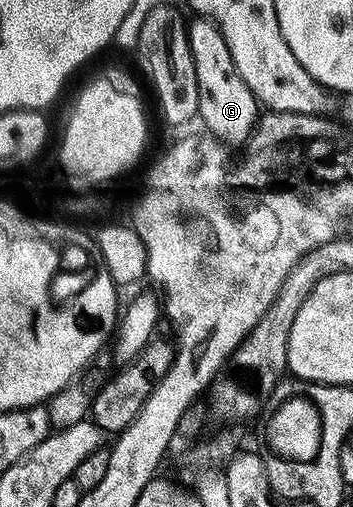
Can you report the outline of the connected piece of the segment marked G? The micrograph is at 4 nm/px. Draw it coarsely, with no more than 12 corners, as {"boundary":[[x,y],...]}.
{"boundary":[[188,23],[199,122],[230,148],[252,139],[258,100],[218,26]]}

